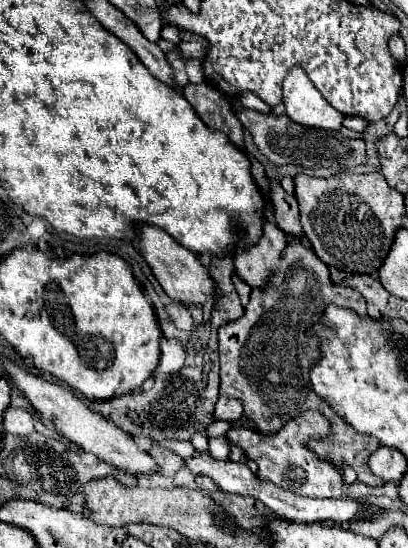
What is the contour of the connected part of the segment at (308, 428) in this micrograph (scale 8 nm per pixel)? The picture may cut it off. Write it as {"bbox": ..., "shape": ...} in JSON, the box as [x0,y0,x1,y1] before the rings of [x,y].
{"bbox":[227,411,345,499],"shape":[[[305,411],[301,417],[295,417],[293,421],[289,421],[275,435],[255,433],[249,427],[233,427],[227,433],[227,437],[243,449],[247,459],[253,459],[259,465],[261,481],[275,483],[277,487],[289,489],[289,491],[293,491],[297,495],[305,495],[305,497],[337,499],[337,497],[343,497],[343,487],[345,487],[339,469],[331,461],[325,461],[319,455],[315,455],[311,449],[307,449],[307,443],[311,439],[327,439],[331,435],[333,435],[331,423],[317,411],[311,411],[311,413]]]}

